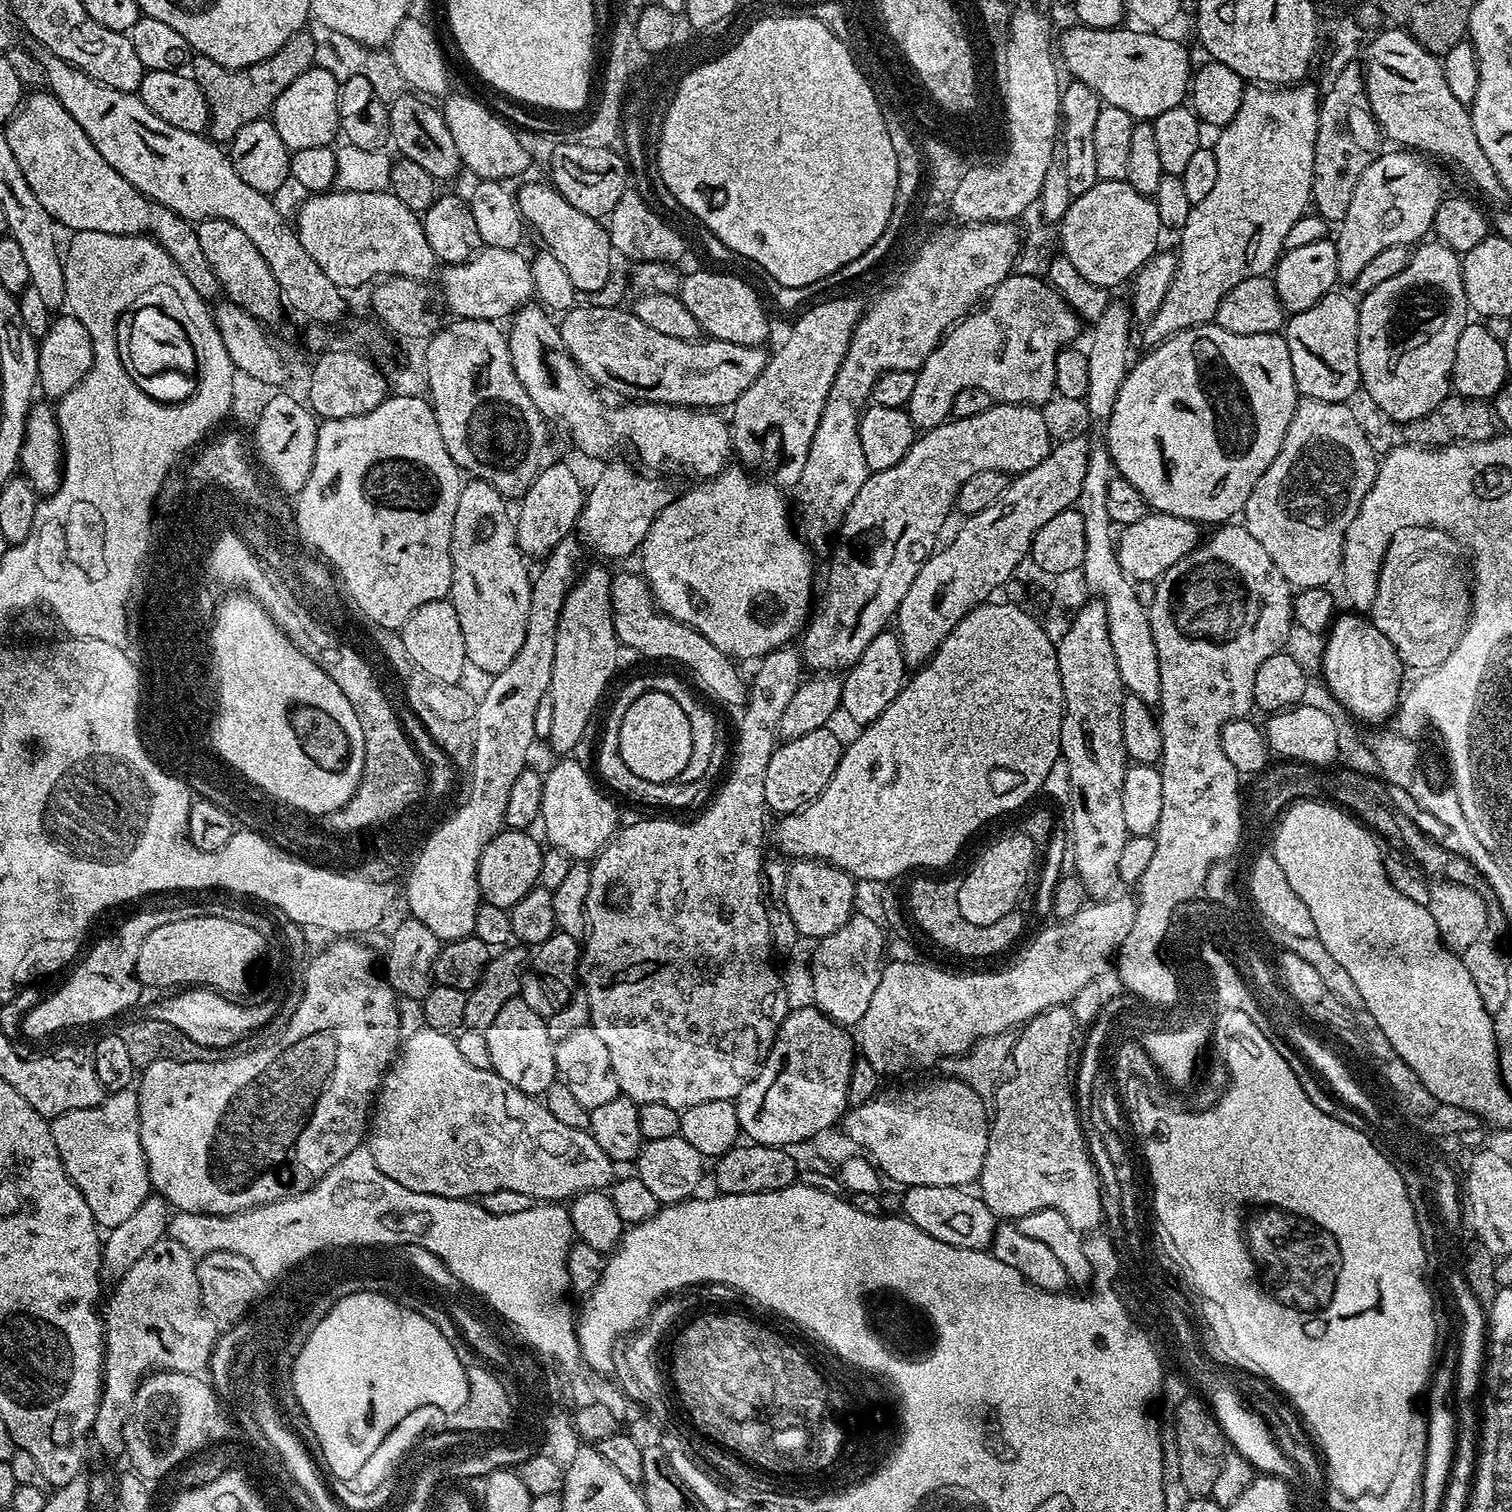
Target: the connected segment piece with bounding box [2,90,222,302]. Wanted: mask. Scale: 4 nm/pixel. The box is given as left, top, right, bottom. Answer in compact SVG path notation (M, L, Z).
M33 92L36 92L33 96L23 97L2 133L30 190L34 190L34 198L42 202L46 214L50 214L61 229L68 228L69 233L151 236L170 254L191 291L197 292L201 301L215 301L222 289L214 274L214 266L210 266L206 254L202 254L195 227L174 214L174 210L144 196L122 174L118 174L118 170L114 170L114 166L94 150L94 142L86 138L86 130L70 118L66 106L62 106L51 92Z

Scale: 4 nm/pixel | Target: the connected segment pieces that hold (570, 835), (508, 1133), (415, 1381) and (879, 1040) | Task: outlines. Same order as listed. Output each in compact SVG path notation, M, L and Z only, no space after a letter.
M560 758L549 772L543 773L542 806L539 823L544 824L548 844L562 850L576 862L588 862L599 856L608 841L616 835L616 808L596 789L593 773L573 758Z
M425 1026L416 1034L403 1037L402 1043L396 1053L396 1059L392 1061L388 1071L384 1073L384 1081L380 1083L380 1091L376 1094L374 1111L370 1117L370 1127L366 1133L366 1146L370 1154L374 1154L374 1162L386 1178L394 1178L406 1190L414 1190L418 1194L434 1194L442 1198L458 1198L459 1200L471 1200L481 1198L495 1191L514 1191L530 1195L536 1202L568 1202L573 1196L580 1196L583 1192L598 1192L607 1189L613 1183L612 1168L614 1161L602 1151L602 1146L594 1142L592 1133L582 1128L571 1128L563 1122L558 1122L554 1114L537 1097L522 1094L506 1078L502 1078L491 1068L477 1070L470 1066L470 1062L462 1059L458 1051L455 1039L447 1032L439 1032Z
M379 1292L350 1294L334 1304L329 1312L316 1323L304 1345L301 1346L300 1352L296 1355L293 1386L297 1395L297 1402L306 1412L310 1426L314 1428L317 1440L321 1444L323 1465L326 1464L329 1470L337 1476L335 1479L340 1482L355 1481L356 1475L365 1465L370 1454L373 1454L374 1450L381 1445L382 1440L394 1430L394 1426L398 1425L398 1422L403 1420L410 1411L417 1410L420 1406L436 1406L444 1412L453 1412L464 1406L468 1397L466 1368L462 1366L462 1362L458 1362L458 1354L454 1354L454 1346L450 1346L450 1342L446 1342L446 1338L442 1338L442 1330L438 1330L436 1322L423 1317L412 1308L405 1307L390 1296L381 1295Z
M1104 898L1099 902L1085 903L1084 907L1077 910L1073 916L1061 919L1060 924L1052 924L1049 928L1044 928L1032 940L1032 945L1028 948L1028 953L1017 962L1016 968L1008 968L1005 972L972 972L969 976L959 976L956 972L947 972L944 968L935 968L932 964L919 964L916 958L897 960L889 959L885 963L884 968L880 972L878 978L878 986L874 989L874 998L870 998L870 1007L866 1009L866 1014L860 1019L858 1031L860 1031L860 1040L858 1036L858 1048L862 1051L863 1059L866 1059L874 1066L874 1070L878 1070L885 1077L900 1076L903 1072L916 1072L919 1068L928 1068L931 1064L936 1064L949 1057L960 1057L965 1055L972 1046L979 1042L980 1039L986 1038L988 1035L998 1035L1007 1033L1009 1030L1015 1029L1017 1026L1023 1026L1028 1021L1034 1019L1038 1013L1044 1012L1048 1008L1058 1008L1067 1005L1069 1002L1075 1001L1077 997L1084 992L1083 988L1091 982L1092 979L1100 978L1109 971L1110 965L1116 956L1116 943L1124 937L1124 933L1128 932L1128 927L1132 924L1132 904L1122 902L1118 898Z

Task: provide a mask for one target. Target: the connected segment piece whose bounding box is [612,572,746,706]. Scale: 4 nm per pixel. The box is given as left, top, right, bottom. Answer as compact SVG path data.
M624 572L612 581L612 617L617 641L625 649L633 648L640 656L649 656L652 660L673 660L676 664L688 668L696 684L704 692L709 692L716 700L724 704L743 705L746 700L746 680L740 677L737 661L727 656L718 646L714 646L702 634L698 634L690 625L672 620L661 612L652 598L648 581L643 575Z

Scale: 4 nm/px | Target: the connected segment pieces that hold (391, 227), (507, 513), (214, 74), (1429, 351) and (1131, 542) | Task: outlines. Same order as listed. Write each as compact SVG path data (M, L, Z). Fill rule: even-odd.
M329 190L312 194L300 205L299 216L298 231L306 254L322 266L322 274L341 290L371 285L390 276L411 276L424 282L432 271L437 271L438 261L434 250L430 250L430 242L426 242L421 217L410 206L398 202L390 190Z
M475 478L469 479L460 489L458 510L454 510L454 530L450 534L450 599L462 626L462 642L466 642L468 664L487 674L506 670L506 666L514 662L514 654L522 650L522 641L526 638L526 617L530 614L532 576L528 572L529 561L518 546L514 512L511 507L508 509L508 504L509 501L501 492L494 490L494 486Z
M308 30L290 34L287 42L273 56L245 68L227 68L214 62L214 58L193 55L190 72L208 100L211 139L217 142L231 141L236 132L246 126L246 122L265 119L278 102L282 90L286 90L286 86L290 86L294 78L301 76L315 63L314 38Z
M1439 242L1428 243L1421 243L1409 255L1408 265L1406 266L1406 270L1402 270L1402 274L1397 274L1394 278L1382 282L1378 286L1374 286L1374 290L1363 293L1358 300L1360 310L1358 314L1358 370L1360 371L1360 383L1362 388L1369 392L1370 397L1374 398L1378 406L1385 411L1385 414L1401 425L1409 424L1414 418L1422 418L1422 414L1430 414L1430 410L1434 410L1434 406L1441 404L1450 395L1454 350L1458 350L1458 338L1462 338L1462 330L1470 322L1466 286L1462 282L1461 257L1452 248L1447 248L1445 244Z
M1149 511L1139 522L1127 525L1116 540L1116 560L1133 581L1155 582L1173 568L1178 561L1186 558L1201 543L1201 525L1186 518L1174 518L1174 514Z

